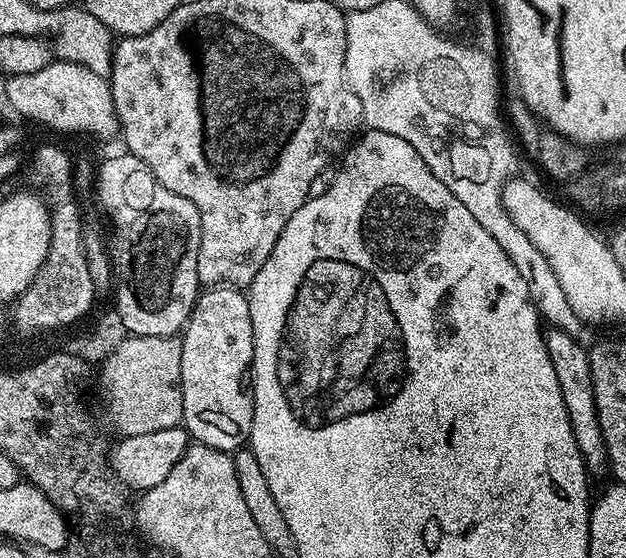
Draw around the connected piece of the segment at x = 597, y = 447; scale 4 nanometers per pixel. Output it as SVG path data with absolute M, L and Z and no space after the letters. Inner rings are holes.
M547 328L544 336L548 359L552 359L552 367L556 367L556 379L560 382L560 395L564 395L564 407L568 411L568 419L576 435L576 447L580 447L580 455L586 460L587 474L591 478L598 477L602 472L604 474L607 472L608 462L604 431L600 431L600 419L592 391L592 367L587 346L585 344L582 346L573 332L562 328Z

